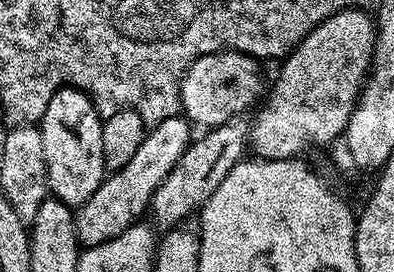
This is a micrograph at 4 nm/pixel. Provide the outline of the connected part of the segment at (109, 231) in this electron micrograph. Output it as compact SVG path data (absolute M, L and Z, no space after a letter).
M184 115L169 116L163 122L152 125L146 131L139 150L135 150L135 158L127 162L117 172L106 175L101 181L99 190L87 202L83 202L75 212L75 230L77 231L77 243L82 249L94 248L103 242L111 242L111 238L119 238L123 230L138 223L141 216L146 215L147 209L153 200L155 190L171 174L175 162L183 158L183 150L191 142L189 136L190 121Z

